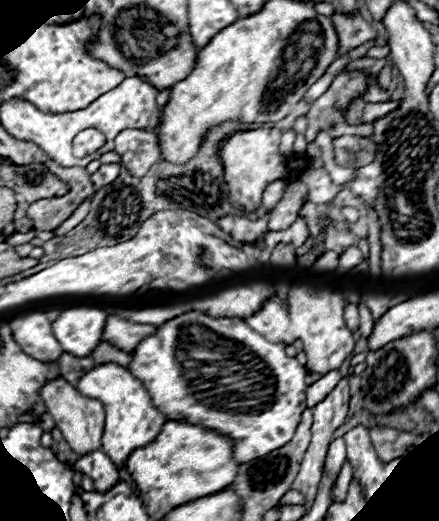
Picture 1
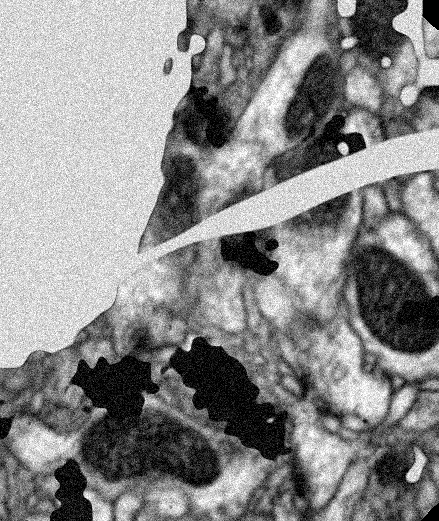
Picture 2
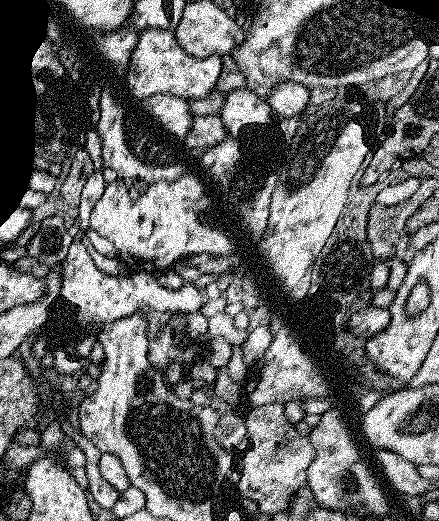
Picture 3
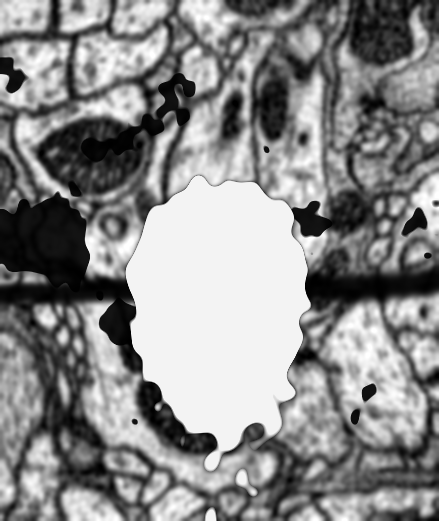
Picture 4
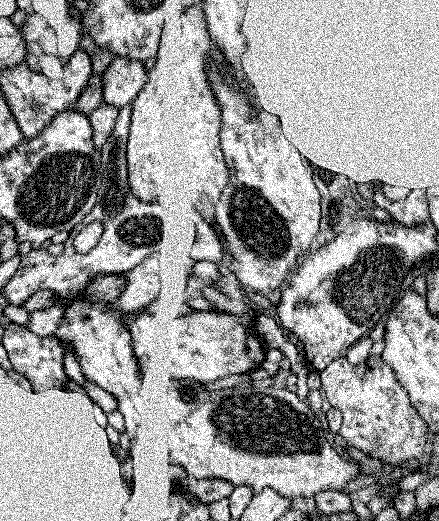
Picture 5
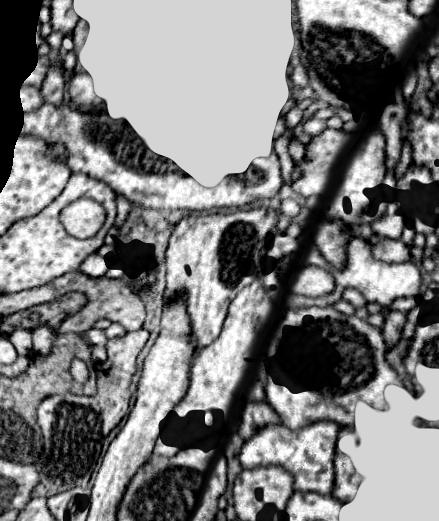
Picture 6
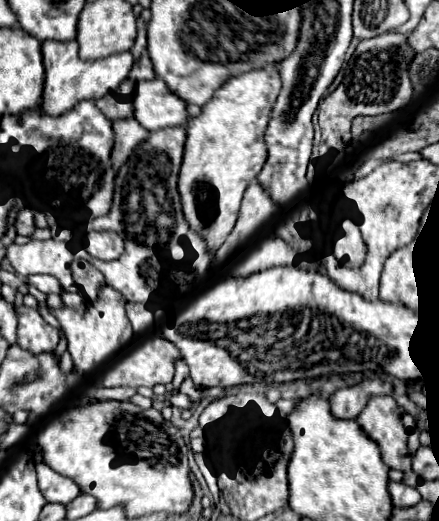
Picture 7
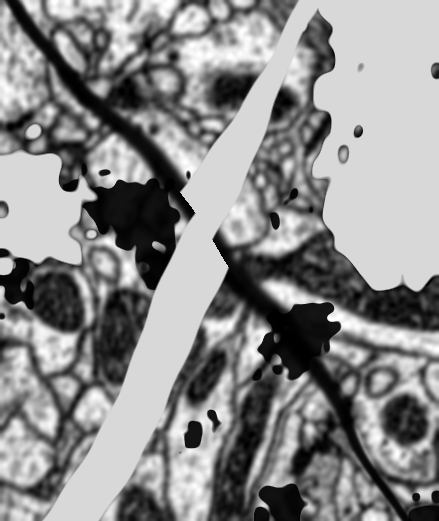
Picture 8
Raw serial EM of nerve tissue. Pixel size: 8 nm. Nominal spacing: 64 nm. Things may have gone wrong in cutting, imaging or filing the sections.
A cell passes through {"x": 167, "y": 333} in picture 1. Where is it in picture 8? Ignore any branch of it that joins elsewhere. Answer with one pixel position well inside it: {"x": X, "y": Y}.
{"x": 49, "y": 313}

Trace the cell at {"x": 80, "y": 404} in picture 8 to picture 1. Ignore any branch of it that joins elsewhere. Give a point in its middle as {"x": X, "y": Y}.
{"x": 79, "y": 327}

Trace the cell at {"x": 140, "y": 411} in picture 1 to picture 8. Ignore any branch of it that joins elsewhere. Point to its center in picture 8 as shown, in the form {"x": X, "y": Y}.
{"x": 13, "y": 386}

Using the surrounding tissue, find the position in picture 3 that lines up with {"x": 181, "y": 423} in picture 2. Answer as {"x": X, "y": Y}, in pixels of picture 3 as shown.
{"x": 175, "y": 410}

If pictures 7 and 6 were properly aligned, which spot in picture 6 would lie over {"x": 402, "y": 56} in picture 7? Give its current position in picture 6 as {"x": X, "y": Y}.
{"x": 55, "y": 465}

